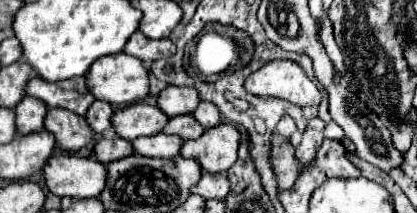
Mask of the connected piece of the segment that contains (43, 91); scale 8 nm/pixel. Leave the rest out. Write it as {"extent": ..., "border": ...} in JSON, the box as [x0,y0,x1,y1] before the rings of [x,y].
{"extent":[26,76,94,116],"border":[[[36,76],[26,84],[26,94],[42,100],[50,108],[60,106],[80,116],[84,116],[90,104],[94,102],[94,96],[88,92],[84,84],[84,78],[72,78],[64,82],[46,82]]]}

